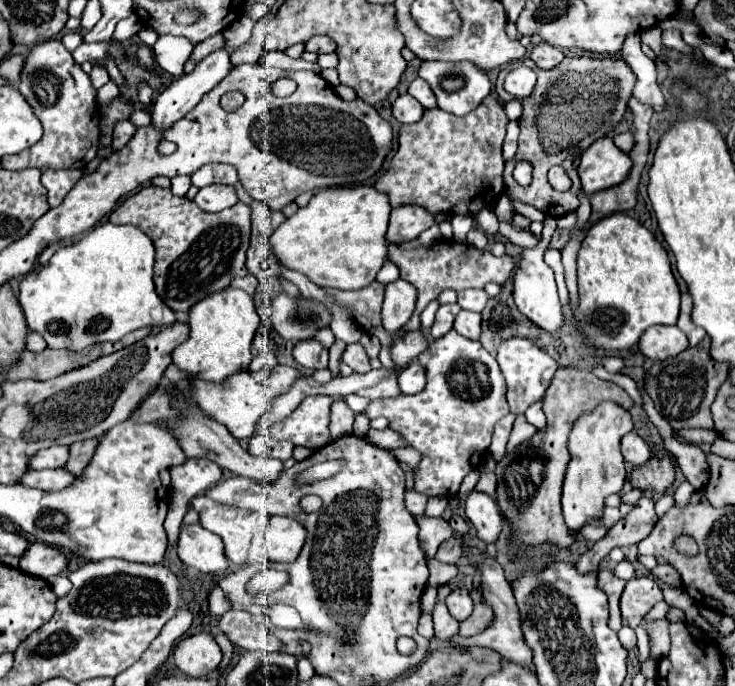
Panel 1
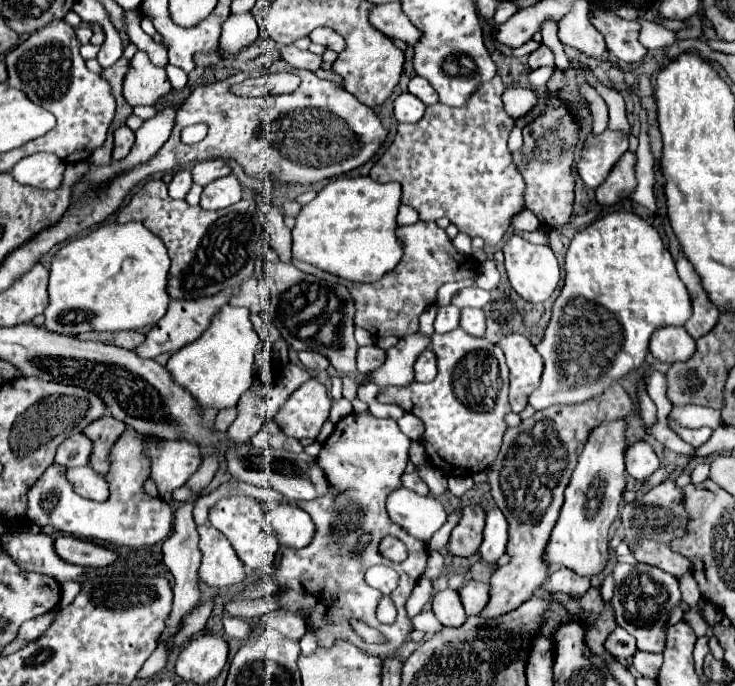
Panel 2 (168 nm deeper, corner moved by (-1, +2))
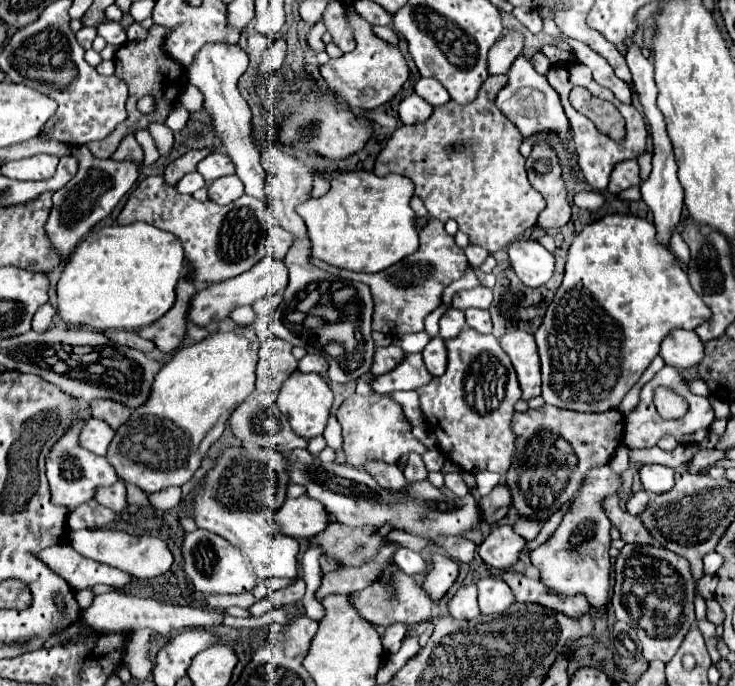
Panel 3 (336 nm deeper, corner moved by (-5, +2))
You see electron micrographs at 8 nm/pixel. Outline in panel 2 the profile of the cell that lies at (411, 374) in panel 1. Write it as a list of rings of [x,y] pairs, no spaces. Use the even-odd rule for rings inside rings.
[[[430,346],[418,356],[418,360],[414,364],[414,370],[416,370],[416,382],[430,382],[430,380],[434,380],[438,370],[436,370],[436,356],[434,356]]]

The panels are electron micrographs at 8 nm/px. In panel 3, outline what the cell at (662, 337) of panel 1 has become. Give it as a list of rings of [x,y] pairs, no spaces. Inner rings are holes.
[[[676,328],[660,344],[660,356],[668,366],[678,370],[696,366],[704,356],[704,344],[698,340],[696,332]]]

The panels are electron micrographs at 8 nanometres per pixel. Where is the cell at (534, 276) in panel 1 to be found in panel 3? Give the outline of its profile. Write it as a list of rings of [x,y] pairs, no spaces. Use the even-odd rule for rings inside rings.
[[[514,240],[508,248],[508,256],[516,276],[530,288],[540,288],[554,276],[554,256],[536,240]]]

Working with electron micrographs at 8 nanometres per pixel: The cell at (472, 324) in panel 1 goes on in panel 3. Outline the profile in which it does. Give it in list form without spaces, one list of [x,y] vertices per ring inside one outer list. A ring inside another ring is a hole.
[[[468,308],[466,312],[466,324],[470,328],[474,328],[480,334],[492,334],[492,322],[490,322],[490,314],[488,310],[480,310],[480,308]]]

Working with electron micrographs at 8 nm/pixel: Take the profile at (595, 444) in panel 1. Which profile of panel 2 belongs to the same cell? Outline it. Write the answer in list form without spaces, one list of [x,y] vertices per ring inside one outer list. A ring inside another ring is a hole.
[[[616,420],[598,426],[590,434],[566,488],[558,524],[554,526],[544,552],[548,568],[564,566],[582,578],[592,578],[604,570],[608,562],[608,530],[618,516],[618,506],[626,486],[624,428],[624,420]]]

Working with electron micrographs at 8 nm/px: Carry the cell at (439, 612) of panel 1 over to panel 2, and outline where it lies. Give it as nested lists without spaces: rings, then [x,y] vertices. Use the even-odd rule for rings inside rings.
[[[442,590],[434,596],[432,602],[432,610],[436,614],[436,618],[444,624],[444,626],[460,626],[466,622],[466,612],[462,608],[462,600],[458,596],[458,590]]]

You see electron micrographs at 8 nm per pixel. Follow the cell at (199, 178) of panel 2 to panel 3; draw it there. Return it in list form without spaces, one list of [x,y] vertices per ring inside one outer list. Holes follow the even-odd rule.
[[[212,152],[198,164],[198,172],[204,176],[206,184],[210,184],[216,178],[234,174],[234,164],[232,164],[230,156],[222,154],[222,152]]]

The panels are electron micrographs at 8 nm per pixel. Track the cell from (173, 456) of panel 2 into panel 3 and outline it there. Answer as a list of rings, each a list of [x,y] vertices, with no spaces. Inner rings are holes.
[[[244,324],[236,326],[232,332],[216,330],[200,342],[180,348],[174,354],[174,358],[168,364],[164,364],[164,368],[154,378],[150,400],[138,412],[132,412],[130,420],[114,434],[106,458],[114,466],[116,474],[124,482],[136,484],[146,494],[158,492],[168,486],[186,484],[200,468],[200,462],[206,456],[208,448],[222,436],[224,424],[228,422],[234,408],[238,408],[238,404],[242,404],[246,396],[254,390],[258,348],[260,342],[254,330]]]

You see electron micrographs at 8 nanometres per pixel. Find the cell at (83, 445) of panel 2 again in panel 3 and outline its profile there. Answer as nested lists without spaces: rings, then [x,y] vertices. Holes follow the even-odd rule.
[[[90,418],[82,432],[80,432],[80,438],[78,438],[78,444],[86,450],[90,450],[92,454],[98,454],[98,456],[104,456],[106,450],[108,450],[108,444],[112,440],[114,432],[110,426],[106,426],[102,420],[94,420]]]

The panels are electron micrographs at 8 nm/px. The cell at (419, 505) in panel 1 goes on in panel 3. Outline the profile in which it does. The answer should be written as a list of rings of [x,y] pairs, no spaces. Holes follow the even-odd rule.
[[[410,454],[408,456],[408,464],[404,468],[404,476],[410,482],[422,482],[422,480],[426,480],[426,474],[428,474],[428,470],[426,470],[422,458],[418,454]]]

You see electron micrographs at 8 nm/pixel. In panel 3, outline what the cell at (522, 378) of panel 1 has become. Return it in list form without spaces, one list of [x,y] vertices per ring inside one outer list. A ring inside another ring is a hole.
[[[512,330],[500,338],[500,346],[510,356],[518,374],[522,400],[528,402],[530,398],[540,396],[540,358],[534,336],[522,330]]]

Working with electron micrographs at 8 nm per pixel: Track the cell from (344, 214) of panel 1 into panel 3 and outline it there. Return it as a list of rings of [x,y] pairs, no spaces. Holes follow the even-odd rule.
[[[344,172],[332,180],[332,188],[322,198],[310,198],[298,206],[298,214],[306,222],[310,256],[318,258],[330,266],[352,270],[352,272],[382,272],[388,266],[410,256],[418,248],[418,232],[414,226],[414,212],[410,208],[410,198],[414,186],[406,176],[390,174],[376,176],[372,172]]]

